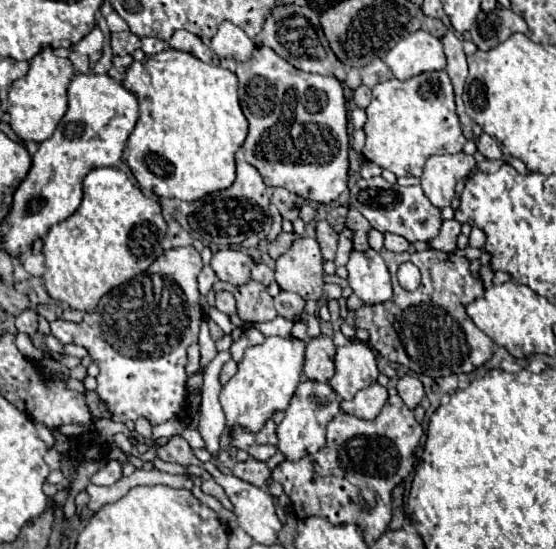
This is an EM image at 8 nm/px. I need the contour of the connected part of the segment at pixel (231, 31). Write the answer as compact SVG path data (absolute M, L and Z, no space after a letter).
M223 21L219 25L217 35L211 39L211 49L215 55L223 59L235 59L235 61L249 61L255 43L245 35L243 29L233 25L231 21Z

